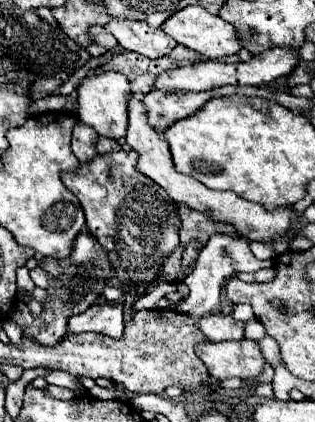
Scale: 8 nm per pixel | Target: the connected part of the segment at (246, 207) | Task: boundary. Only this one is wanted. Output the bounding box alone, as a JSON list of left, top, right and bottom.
[126,96,298,240]

